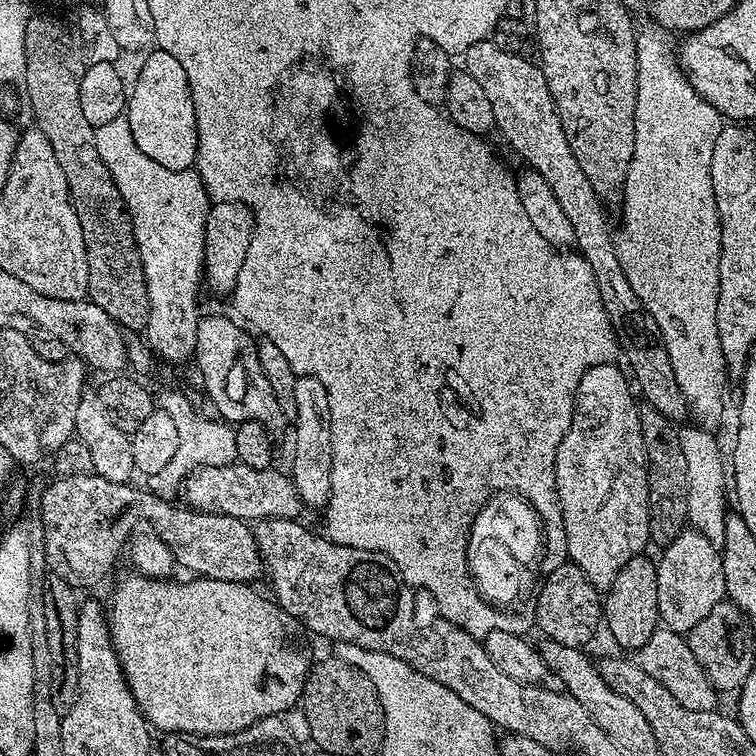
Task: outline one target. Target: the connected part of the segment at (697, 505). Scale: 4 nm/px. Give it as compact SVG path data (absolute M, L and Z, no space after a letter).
M687 426L688 428L681 427L679 429L680 433L680 445L682 446L682 455L686 457L686 510L688 511L688 524L695 528L697 532L702 533L702 535L709 540L712 544L717 546L723 545L724 535L726 534L726 518L730 515L730 508L728 508L728 500L724 497L724 464L726 468L726 460L720 457L720 444L712 436L696 436L697 429L692 426Z

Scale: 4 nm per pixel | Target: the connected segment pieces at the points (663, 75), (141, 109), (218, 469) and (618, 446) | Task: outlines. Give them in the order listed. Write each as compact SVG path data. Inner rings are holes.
M651 22L645 28L641 27L636 34L636 59L634 67L636 70L636 113L634 114L634 154L628 167L628 177L624 183L624 198L622 209L624 208L624 221L620 224L620 233L617 231L614 236L616 244L616 254L618 262L622 266L623 273L626 274L627 281L638 294L642 306L648 312L650 319L656 324L656 329L660 332L662 342L666 346L666 354L670 354L670 367L674 370L674 382L678 384L678 390L688 407L688 416L691 423L696 426L700 424L720 424L724 420L724 387L730 383L726 358L722 354L722 342L718 342L718 290L720 289L720 247L722 246L722 230L720 229L720 219L718 218L718 206L714 202L714 186L712 185L712 175L710 174L710 162L712 161L712 151L714 142L718 138L722 127L722 117L720 111L710 102L706 102L690 86L688 77L684 74L684 69L678 63L678 48L672 39L673 33L666 28L661 28L659 23Z
M152 50L144 58L144 65L141 66L136 81L133 84L131 81L126 96L130 134L142 154L146 154L146 158L154 158L158 166L179 172L184 168L192 168L196 163L198 138L194 102L190 86L186 82L186 70L182 70L182 65L178 58L174 58L174 54Z
M239 462L222 466L195 468L182 481L187 507L197 512L217 512L245 522L255 522L270 516L280 520L297 519L302 512L300 495L292 485L291 475L275 472L275 467L255 468Z
M619 363L586 370L582 382L578 382L572 425L566 430L556 455L556 489L562 506L568 558L597 590L606 590L614 578L618 578L618 570L622 570L630 558L641 555L650 544L648 463L640 429L640 408L635 399L633 385Z

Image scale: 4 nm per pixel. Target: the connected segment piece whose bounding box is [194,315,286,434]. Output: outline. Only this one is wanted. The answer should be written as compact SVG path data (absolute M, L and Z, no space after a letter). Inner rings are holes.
M205 315L197 326L194 364L201 370L204 392L220 411L217 412L219 419L225 422L256 420L269 432L279 434L286 418L282 414L282 406L278 406L278 398L274 398L274 390L270 390L270 382L266 382L266 374L262 374L256 354L257 343L248 337L247 327L232 320Z

